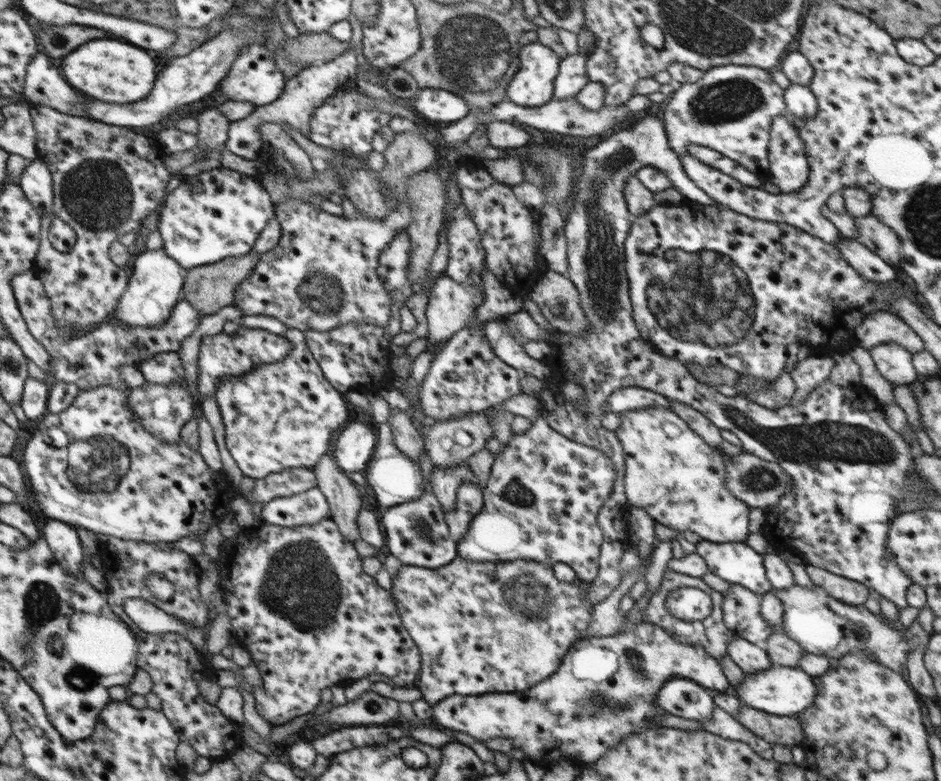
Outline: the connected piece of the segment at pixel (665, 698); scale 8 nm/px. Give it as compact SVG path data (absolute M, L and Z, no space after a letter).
M682 677L666 681L656 693L654 705L664 708L668 714L698 722L712 717L716 707L708 688Z

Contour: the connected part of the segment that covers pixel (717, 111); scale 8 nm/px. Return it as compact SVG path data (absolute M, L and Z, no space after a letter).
M715 66L698 82L680 84L663 104L660 113L674 153L683 156L690 144L706 146L754 172L762 182L770 182L772 118L787 114L784 90L773 82L771 75L771 70L757 66Z

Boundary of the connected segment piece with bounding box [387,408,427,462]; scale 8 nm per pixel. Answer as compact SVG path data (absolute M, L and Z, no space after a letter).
M391 408L387 421L392 426L392 436L398 449L410 459L420 462L420 457L427 451L419 430L414 427L410 413Z

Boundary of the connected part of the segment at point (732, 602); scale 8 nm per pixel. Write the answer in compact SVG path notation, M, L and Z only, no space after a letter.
M731 583L722 603L724 625L732 633L747 642L756 645L763 643L775 633L785 633L773 628L761 613L761 597L748 588Z

